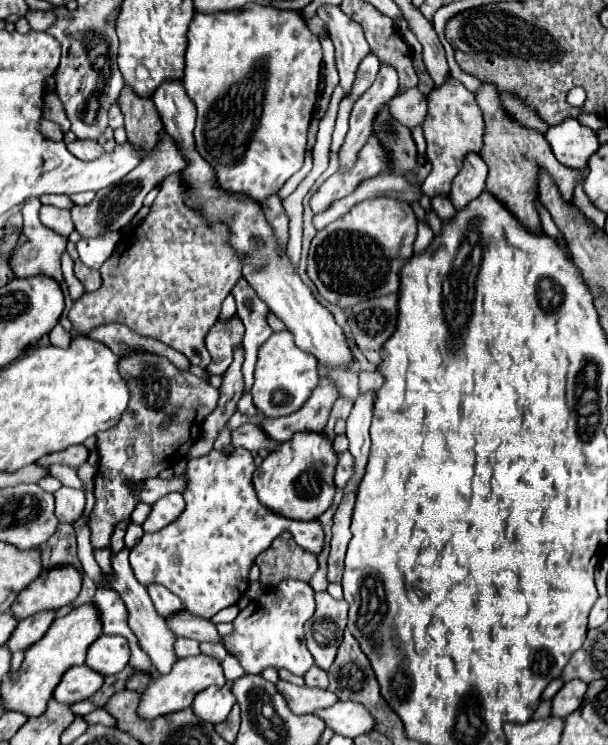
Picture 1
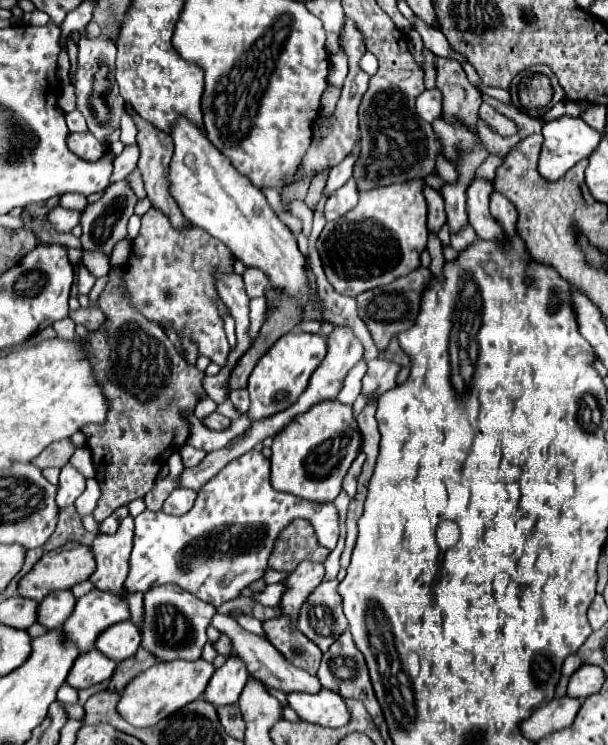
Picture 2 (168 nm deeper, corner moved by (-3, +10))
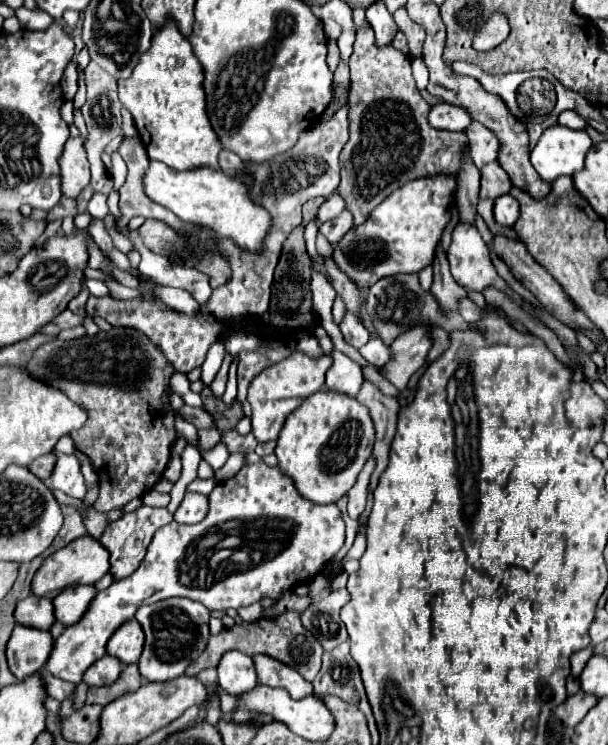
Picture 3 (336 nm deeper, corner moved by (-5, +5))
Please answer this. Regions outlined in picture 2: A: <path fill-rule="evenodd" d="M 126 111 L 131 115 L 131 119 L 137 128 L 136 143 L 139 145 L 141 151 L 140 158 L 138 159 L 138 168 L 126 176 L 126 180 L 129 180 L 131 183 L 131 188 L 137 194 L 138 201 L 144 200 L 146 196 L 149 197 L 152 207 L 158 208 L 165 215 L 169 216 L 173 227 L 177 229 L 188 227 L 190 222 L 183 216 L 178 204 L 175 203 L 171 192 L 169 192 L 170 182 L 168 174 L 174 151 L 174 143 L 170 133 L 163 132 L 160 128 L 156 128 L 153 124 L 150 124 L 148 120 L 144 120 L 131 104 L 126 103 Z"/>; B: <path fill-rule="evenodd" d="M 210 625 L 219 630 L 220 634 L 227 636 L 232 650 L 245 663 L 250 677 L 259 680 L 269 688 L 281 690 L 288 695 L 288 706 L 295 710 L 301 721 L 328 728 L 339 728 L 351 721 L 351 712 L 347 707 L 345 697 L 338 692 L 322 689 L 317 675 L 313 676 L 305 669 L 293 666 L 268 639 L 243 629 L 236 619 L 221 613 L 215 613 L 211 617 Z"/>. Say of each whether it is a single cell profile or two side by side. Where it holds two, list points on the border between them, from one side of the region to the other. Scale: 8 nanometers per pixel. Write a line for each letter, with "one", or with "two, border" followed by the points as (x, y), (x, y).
A: two, border (138, 168), (142, 182), (146, 195)
B: two, border (322, 689), (314, 693), (294, 691), (287, 694)

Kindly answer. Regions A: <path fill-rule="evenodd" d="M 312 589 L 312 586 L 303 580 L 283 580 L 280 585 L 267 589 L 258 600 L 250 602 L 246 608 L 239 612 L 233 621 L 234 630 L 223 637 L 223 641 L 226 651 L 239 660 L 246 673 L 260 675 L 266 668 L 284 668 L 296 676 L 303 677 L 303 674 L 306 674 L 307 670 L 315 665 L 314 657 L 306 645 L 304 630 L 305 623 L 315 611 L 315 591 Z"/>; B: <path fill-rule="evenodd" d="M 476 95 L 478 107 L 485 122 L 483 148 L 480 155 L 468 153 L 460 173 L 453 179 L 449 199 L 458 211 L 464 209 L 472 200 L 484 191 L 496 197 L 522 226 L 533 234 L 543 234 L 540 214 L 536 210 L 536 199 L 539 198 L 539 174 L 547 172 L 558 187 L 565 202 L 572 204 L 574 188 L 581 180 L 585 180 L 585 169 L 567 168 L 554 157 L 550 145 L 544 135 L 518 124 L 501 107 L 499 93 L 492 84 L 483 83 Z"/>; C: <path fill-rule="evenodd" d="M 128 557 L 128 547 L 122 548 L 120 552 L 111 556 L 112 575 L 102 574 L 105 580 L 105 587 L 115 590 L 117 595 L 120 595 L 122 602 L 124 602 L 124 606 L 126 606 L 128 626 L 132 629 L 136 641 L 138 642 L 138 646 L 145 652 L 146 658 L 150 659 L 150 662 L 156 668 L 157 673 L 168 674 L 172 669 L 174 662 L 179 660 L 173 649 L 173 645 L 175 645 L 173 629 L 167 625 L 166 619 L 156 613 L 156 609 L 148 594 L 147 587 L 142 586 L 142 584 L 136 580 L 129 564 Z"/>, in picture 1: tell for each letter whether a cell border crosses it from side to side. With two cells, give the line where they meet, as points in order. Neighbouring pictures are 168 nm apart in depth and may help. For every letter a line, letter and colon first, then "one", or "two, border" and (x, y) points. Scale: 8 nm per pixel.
A: one
B: two, border (478, 155), (488, 169), (485, 180), (486, 190)
C: one

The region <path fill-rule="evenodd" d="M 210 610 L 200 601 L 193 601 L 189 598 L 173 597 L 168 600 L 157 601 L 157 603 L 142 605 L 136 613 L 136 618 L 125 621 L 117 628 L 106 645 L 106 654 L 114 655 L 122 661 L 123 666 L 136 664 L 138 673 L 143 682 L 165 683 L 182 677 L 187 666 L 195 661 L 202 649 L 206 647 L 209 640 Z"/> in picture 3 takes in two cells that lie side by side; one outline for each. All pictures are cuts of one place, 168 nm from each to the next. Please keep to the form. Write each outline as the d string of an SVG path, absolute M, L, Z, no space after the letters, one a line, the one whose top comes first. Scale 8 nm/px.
M173 597L142 605L136 613L136 619L145 635L143 652L136 661L143 682L165 683L182 677L187 666L205 649L210 637L210 610L200 601L189 598Z
M133 618L121 624L109 638L106 645L106 654L114 655L117 659L120 659L123 666L136 664L143 652L144 642L144 631L139 621Z

